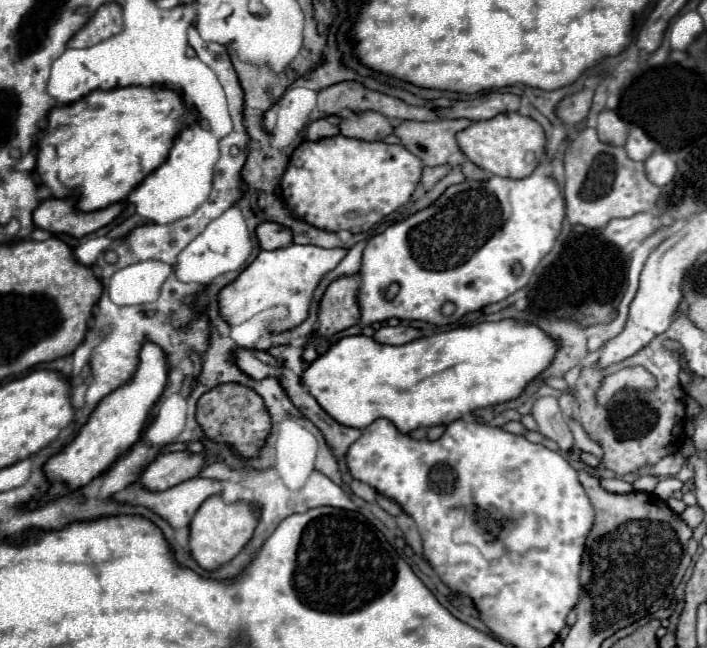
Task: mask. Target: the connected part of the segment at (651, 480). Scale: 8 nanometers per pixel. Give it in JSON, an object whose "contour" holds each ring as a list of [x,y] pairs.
{"contour":[[[639,475],[639,477],[637,477],[637,481],[633,483],[633,487],[635,487],[635,491],[653,493],[653,489],[655,489],[657,481],[659,481],[659,479],[657,479],[655,475]]]}

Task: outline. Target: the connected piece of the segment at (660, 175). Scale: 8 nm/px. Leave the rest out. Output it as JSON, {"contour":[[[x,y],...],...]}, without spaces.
{"contour":[[[655,151],[647,161],[645,161],[645,173],[647,179],[659,187],[667,185],[671,177],[675,175],[675,163],[669,159],[665,151]]]}

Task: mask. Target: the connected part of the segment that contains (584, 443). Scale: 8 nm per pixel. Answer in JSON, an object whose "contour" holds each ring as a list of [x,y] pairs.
{"contour":[[[567,419],[567,421],[569,421],[569,429],[571,429],[573,437],[575,437],[575,445],[577,445],[581,451],[587,451],[587,453],[593,453],[593,455],[601,457],[603,451],[599,449],[599,445],[595,445],[595,441],[591,441],[591,439],[587,437],[587,433],[585,433],[583,427],[579,425],[579,421],[577,421],[577,419]]]}

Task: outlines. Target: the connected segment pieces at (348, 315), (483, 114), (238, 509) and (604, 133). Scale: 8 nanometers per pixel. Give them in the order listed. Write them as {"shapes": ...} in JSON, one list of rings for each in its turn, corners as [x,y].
{"shapes":[[[[357,275],[339,277],[327,287],[317,311],[319,327],[315,329],[315,337],[323,341],[331,341],[333,335],[359,323],[357,289],[359,289]]],[[[485,93],[475,99],[457,101],[457,105],[449,107],[443,117],[447,119],[469,119],[469,121],[481,121],[491,119],[505,111],[517,111],[519,97],[511,93]]],[[[219,495],[209,497],[195,513],[189,525],[189,547],[191,557],[197,561],[197,565],[205,571],[215,571],[229,563],[251,539],[255,525],[257,525],[259,511],[257,507],[245,505],[245,503],[233,503],[227,505]]],[[[609,109],[597,115],[595,129],[601,143],[623,145],[623,141],[627,139],[627,123],[615,111],[609,111]]]]}

